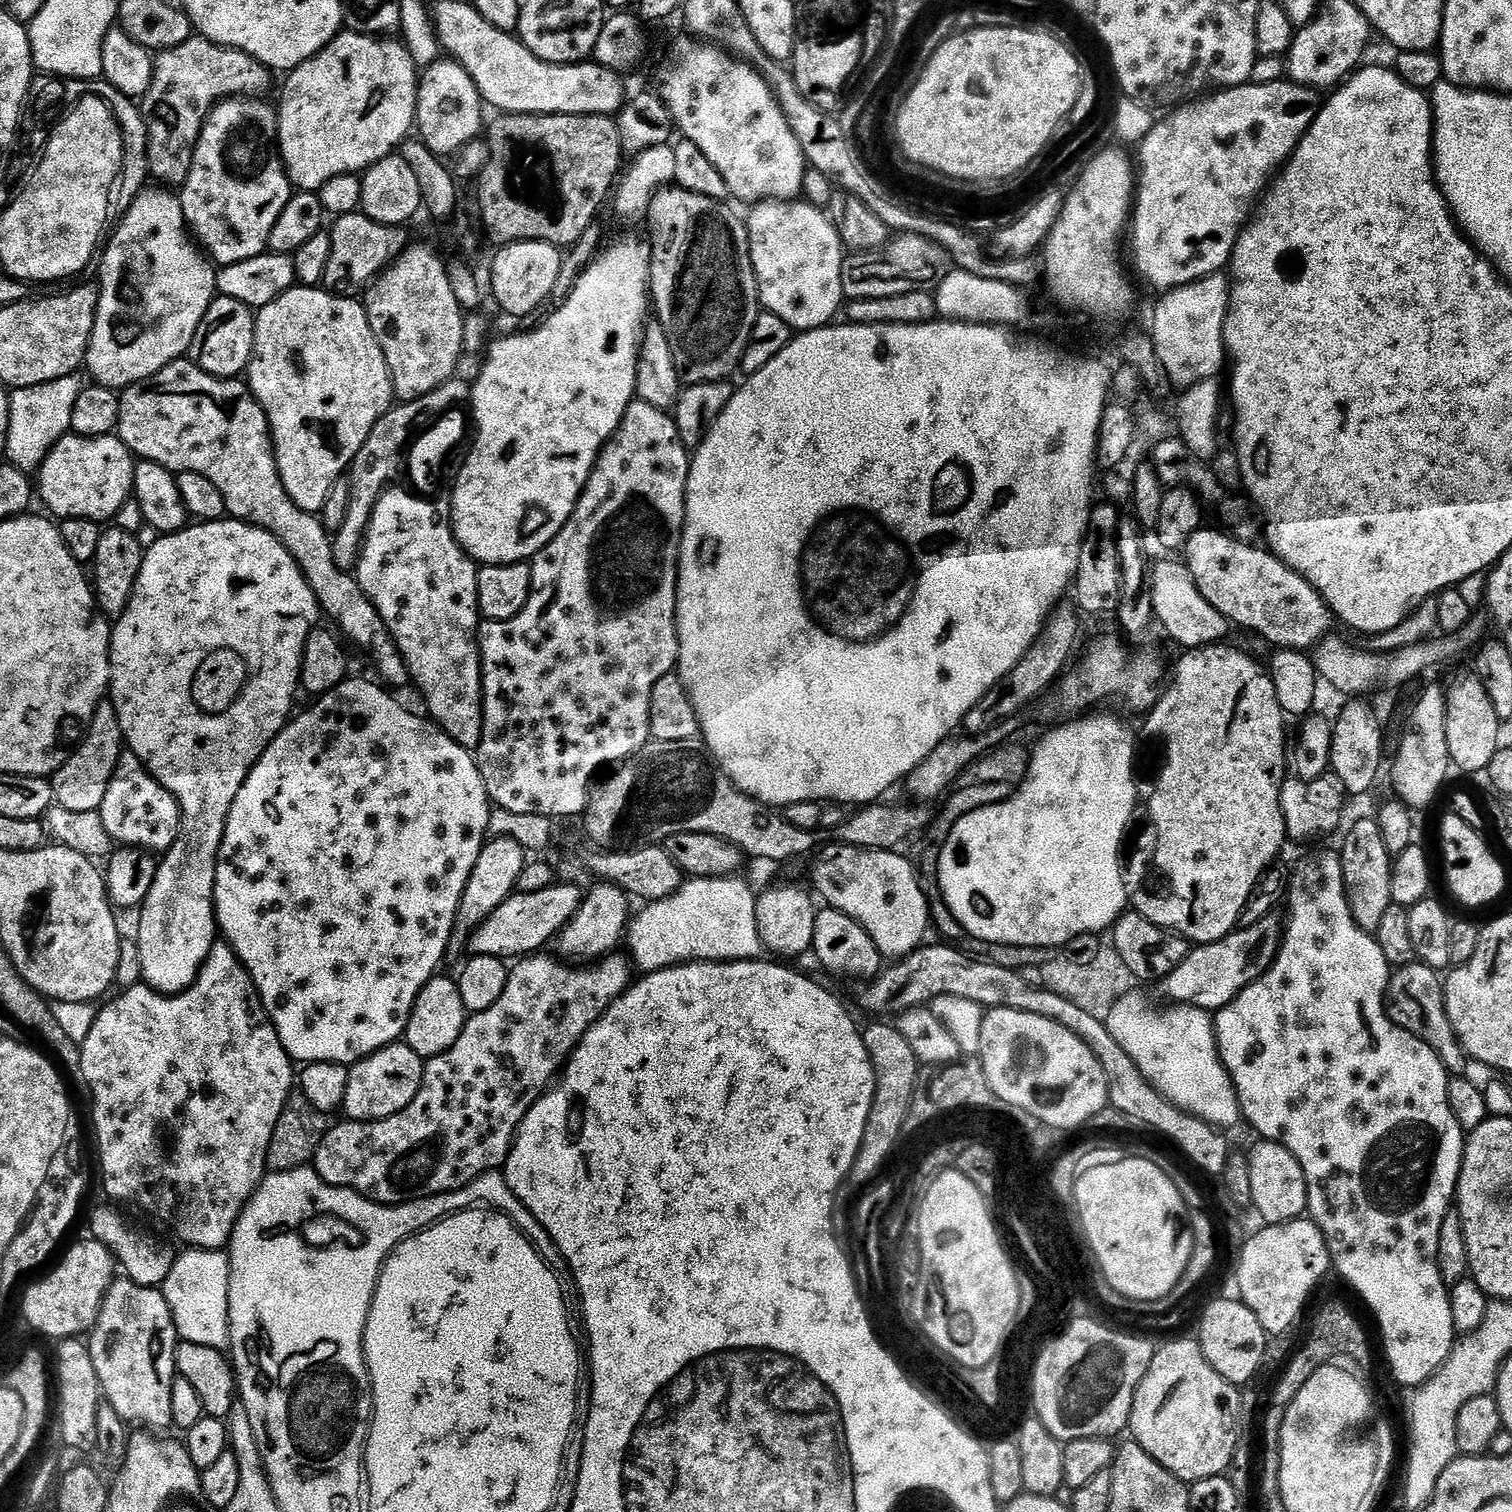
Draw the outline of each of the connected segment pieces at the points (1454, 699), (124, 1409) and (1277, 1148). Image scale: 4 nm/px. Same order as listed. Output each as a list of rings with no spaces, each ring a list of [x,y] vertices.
[[[1474,674],[1460,676],[1446,692],[1446,746],[1448,758],[1464,772],[1483,773],[1490,758],[1501,748],[1500,728],[1502,722],[1494,714],[1494,702],[1486,694],[1486,686]]]
[[[127,1278],[113,1279],[86,1343],[103,1399],[125,1422],[148,1430],[164,1430],[160,1428],[172,1424],[170,1390],[178,1375],[178,1337],[172,1311],[159,1287],[147,1288]]]
[[[1261,1139],[1260,1144],[1247,1153],[1250,1166],[1250,1194],[1254,1212],[1264,1219],[1265,1225],[1284,1224],[1287,1220],[1299,1220],[1308,1211],[1308,1183],[1302,1166],[1290,1150],[1272,1140]]]

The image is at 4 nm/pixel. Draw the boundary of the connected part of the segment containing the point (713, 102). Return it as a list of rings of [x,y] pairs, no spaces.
[[[684,36],[673,42],[668,57],[661,62],[654,87],[668,108],[679,135],[694,142],[694,146],[698,146],[698,150],[702,150],[702,154],[718,166],[718,174],[726,178],[728,194],[733,201],[749,200],[752,206],[766,200],[795,201],[799,197],[796,195],[804,188],[804,151],[798,138],[794,138],[794,130],[790,130],[790,122],[783,106],[776,100],[771,84],[753,65],[733,56],[731,52],[700,38]]]

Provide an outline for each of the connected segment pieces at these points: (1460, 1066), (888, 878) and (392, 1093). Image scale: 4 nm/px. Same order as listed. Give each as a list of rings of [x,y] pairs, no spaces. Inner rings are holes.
[[[1419,962],[1395,969],[1388,982],[1386,1007],[1388,1017],[1399,1028],[1405,1028],[1407,1032],[1414,1034],[1414,1038],[1426,1042],[1426,1046],[1430,1046],[1430,1050],[1434,1050],[1438,1054],[1438,1058],[1452,1076],[1465,1075],[1464,1067],[1470,1064],[1470,1060],[1461,1046],[1459,1038],[1456,1037],[1454,1026],[1446,1014],[1444,980],[1437,969]]]
[[[833,844],[818,858],[812,880],[827,907],[854,918],[870,934],[883,959],[905,959],[921,947],[922,936],[931,925],[915,865],[897,851],[870,851]]]
[[[406,1042],[387,1044],[382,1050],[367,1056],[365,1060],[358,1060],[348,1069],[348,1085],[344,1099],[343,1115],[349,1120],[385,1120],[410,1106],[422,1086],[424,1077],[425,1057],[417,1052]]]

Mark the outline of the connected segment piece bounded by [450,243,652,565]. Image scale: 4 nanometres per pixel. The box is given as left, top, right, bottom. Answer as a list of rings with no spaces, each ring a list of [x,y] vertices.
[[[647,243],[622,244],[612,254],[588,264],[587,268],[576,279],[571,292],[563,297],[564,305],[549,318],[545,324],[537,326],[533,332],[524,332],[521,336],[504,336],[487,345],[488,361],[480,372],[476,384],[470,388],[470,411],[476,421],[476,442],[468,456],[468,463],[456,479],[456,487],[450,493],[452,508],[450,519],[452,532],[460,547],[481,565],[485,564],[519,564],[531,561],[533,556],[542,551],[547,544],[560,533],[566,522],[572,517],[576,503],[584,492],[592,468],[600,449],[618,430],[626,410],[632,405],[636,396],[636,359],[639,356],[640,338],[644,331],[646,317],[650,312],[650,285],[648,267],[652,265],[652,250]]]

